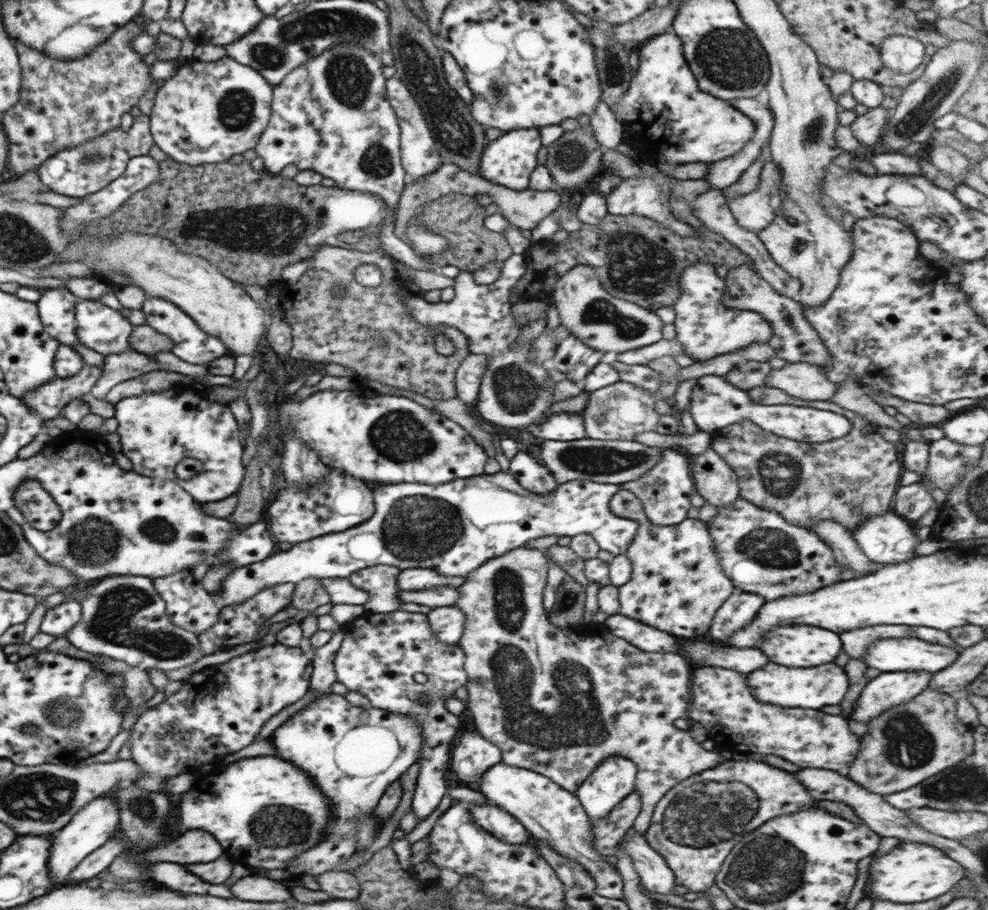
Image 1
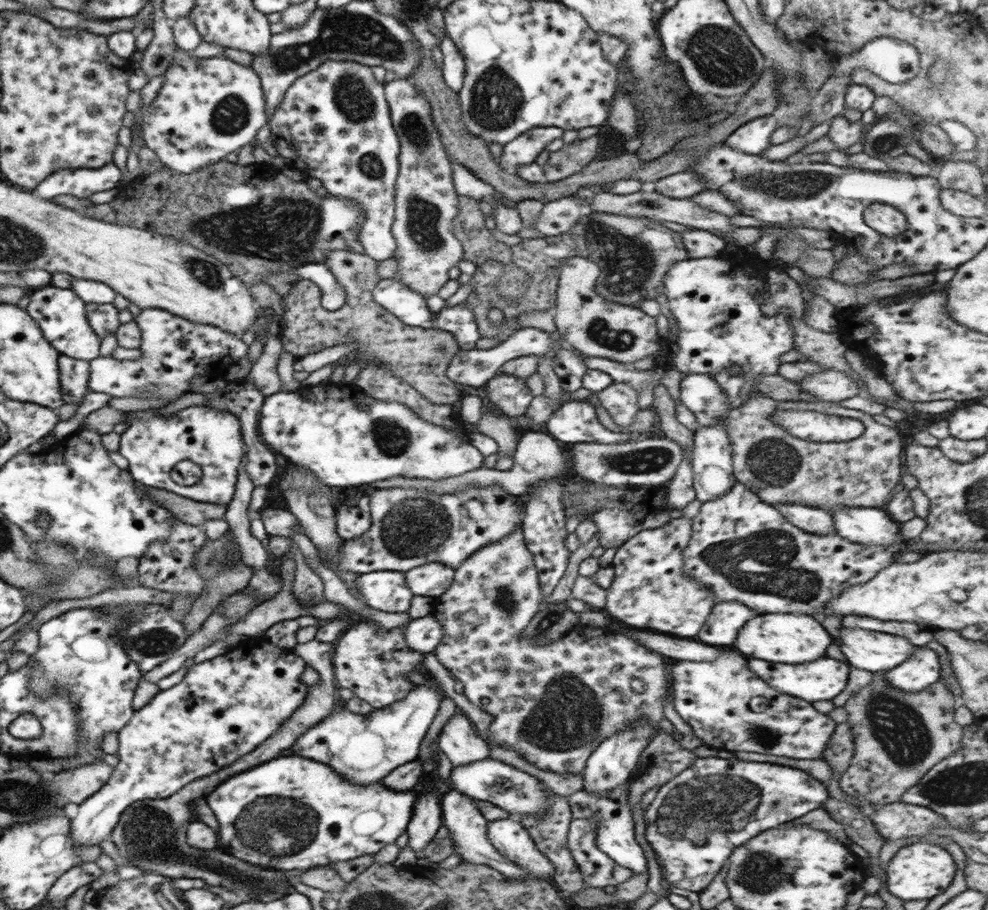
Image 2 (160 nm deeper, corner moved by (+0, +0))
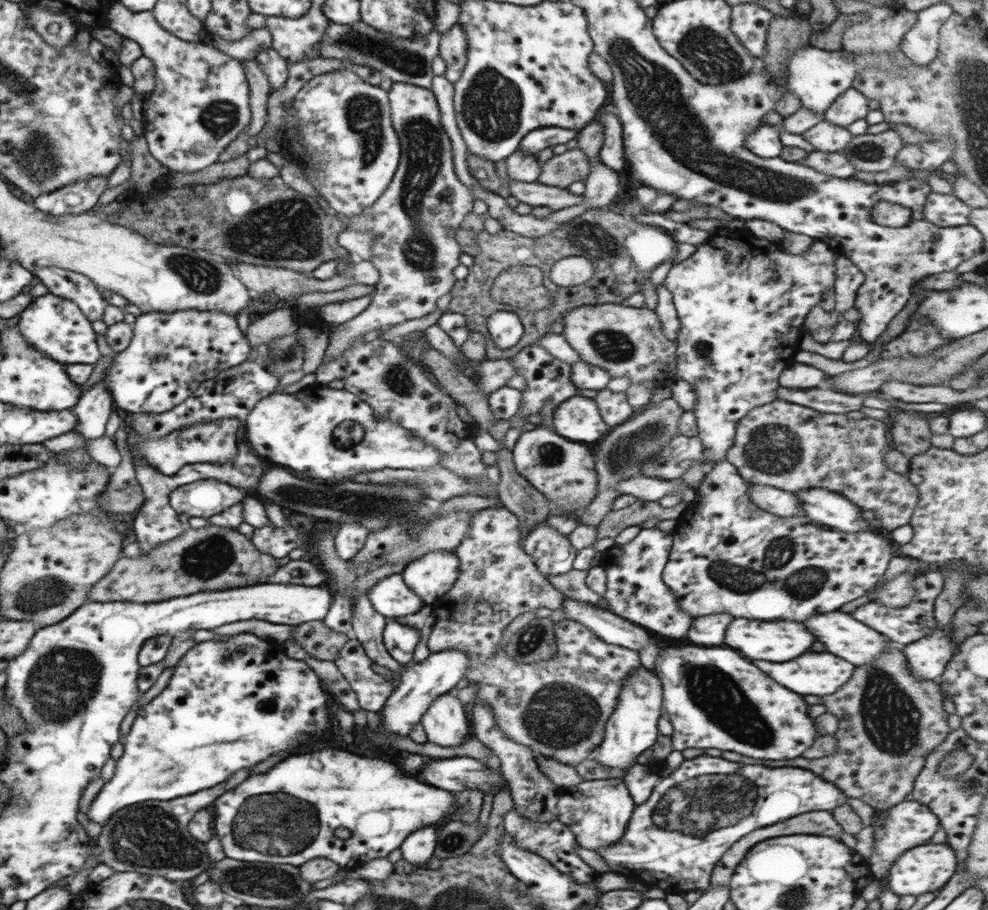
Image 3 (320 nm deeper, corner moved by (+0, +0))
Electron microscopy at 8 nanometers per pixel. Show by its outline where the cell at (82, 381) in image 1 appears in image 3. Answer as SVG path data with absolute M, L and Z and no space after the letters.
M176 311L176 312L149 312L142 313L133 322L133 337L130 344L122 352L117 353L114 356L114 360L109 368L104 371L105 376L102 379L104 386L109 390L109 394L112 396L115 408L122 414L125 413L164 413L168 410L174 409L174 406L182 404L188 396L192 396L194 392L201 386L202 382L215 378L224 372L224 370L232 369L240 364L243 364L248 359L251 346L249 340L243 335L242 331L238 327L236 322L236 316L227 315L225 312L220 311Z

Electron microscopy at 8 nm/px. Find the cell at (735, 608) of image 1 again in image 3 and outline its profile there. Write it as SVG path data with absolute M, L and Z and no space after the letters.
M709 614L693 620L686 634L685 642L708 647L720 646L724 642L724 630L732 622L730 614Z

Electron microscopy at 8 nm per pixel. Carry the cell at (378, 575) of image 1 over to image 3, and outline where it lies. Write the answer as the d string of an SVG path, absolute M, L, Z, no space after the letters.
M400 572L380 580L370 588L367 595L373 607L390 620L414 614L424 606L422 598L406 586Z

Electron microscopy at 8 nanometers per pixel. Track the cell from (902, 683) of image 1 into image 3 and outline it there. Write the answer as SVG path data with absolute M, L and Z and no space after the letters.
M951 624L950 629L944 630L936 626L929 635L901 646L909 664L909 671L915 679L933 681L934 678L942 676L950 659L957 652L950 640L952 633Z

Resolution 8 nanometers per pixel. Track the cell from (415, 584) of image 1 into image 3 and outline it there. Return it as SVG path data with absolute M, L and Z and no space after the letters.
M430 551L414 559L401 572L403 581L424 604L431 605L446 594L458 580L460 559L450 551Z

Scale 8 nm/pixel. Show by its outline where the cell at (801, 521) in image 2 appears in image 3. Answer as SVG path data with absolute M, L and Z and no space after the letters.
M754 483L748 484L747 489L750 499L760 509L781 517L804 515L804 511L800 509L800 499L794 493Z

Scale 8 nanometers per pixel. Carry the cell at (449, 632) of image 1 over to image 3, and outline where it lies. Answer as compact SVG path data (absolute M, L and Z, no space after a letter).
M389 620L383 630L384 645L388 654L401 665L413 662L414 649L420 641L416 627Z

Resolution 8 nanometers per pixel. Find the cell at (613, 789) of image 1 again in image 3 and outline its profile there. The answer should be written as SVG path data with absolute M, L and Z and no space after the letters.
M643 665L638 667L620 689L617 707L606 721L603 741L594 751L591 762L598 762L604 767L613 769L630 768L631 762L644 750L650 748L660 735L657 722L662 707L662 681L655 672L646 669Z

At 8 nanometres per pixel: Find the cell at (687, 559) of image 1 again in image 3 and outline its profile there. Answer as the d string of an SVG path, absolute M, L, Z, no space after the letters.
M641 528L632 541L604 552L599 561L599 566L604 567L607 574L602 604L607 610L644 627L659 638L682 638L685 642L694 618L679 607L677 596L663 581L663 568L668 562L672 545L672 532Z

